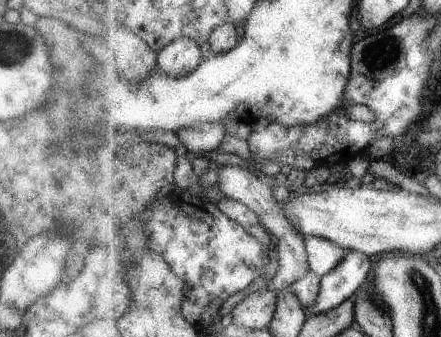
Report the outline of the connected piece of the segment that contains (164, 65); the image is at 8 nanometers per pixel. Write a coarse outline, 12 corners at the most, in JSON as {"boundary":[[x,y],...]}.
{"boundary":[[179,37],[159,52],[157,69],[187,77],[203,61],[194,39]]}

